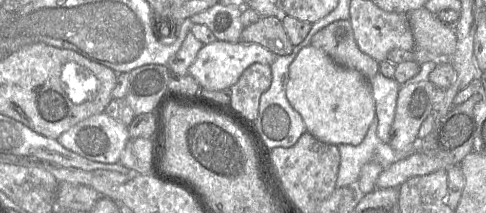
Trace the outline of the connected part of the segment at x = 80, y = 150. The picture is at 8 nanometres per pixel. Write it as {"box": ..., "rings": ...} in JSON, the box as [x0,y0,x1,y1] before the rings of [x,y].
{"box":[58,112,129,164],"rings":[[[106,112],[80,121],[58,138],[59,143],[89,160],[113,164],[129,140],[128,126]]]}

